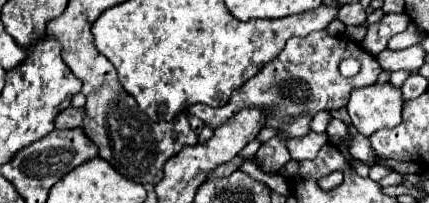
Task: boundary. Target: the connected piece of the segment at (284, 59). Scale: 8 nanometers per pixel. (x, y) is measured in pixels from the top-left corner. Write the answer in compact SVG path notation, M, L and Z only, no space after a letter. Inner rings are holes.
M319 30L319 32L311 32L305 38L289 40L287 46L283 48L283 52L275 60L265 64L265 68L261 68L261 72L257 72L239 90L235 90L231 94L231 98L225 106L209 108L209 106L197 104L197 106L189 108L189 114L195 114L211 128L219 128L239 110L243 110L247 106L263 106L265 110L269 110L267 126L281 128L279 138L287 140L291 136L301 136L301 130L307 130L311 118L317 112L343 108L349 102L351 90L375 84L379 72L381 72L381 66L379 66L377 58L371 56L363 46L357 46L349 38L329 36L325 30ZM345 58L357 58L361 62L361 70L357 76L343 78L339 74L339 62Z

